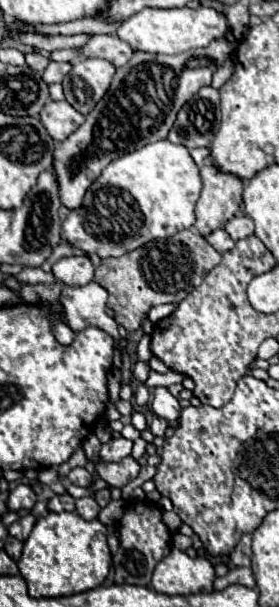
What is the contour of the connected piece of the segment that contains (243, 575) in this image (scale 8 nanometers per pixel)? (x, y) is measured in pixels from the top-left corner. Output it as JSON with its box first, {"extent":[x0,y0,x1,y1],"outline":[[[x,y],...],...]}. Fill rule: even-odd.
{"extent":[213,567,255,591],"outline":[[[235,567],[235,569],[231,569],[227,575],[217,577],[213,587],[219,591],[219,589],[225,589],[225,587],[235,585],[235,583],[239,583],[239,585],[245,585],[245,587],[251,587],[251,589],[253,589],[253,587],[255,587],[255,577],[253,577],[251,569],[249,569],[249,567]]]}

